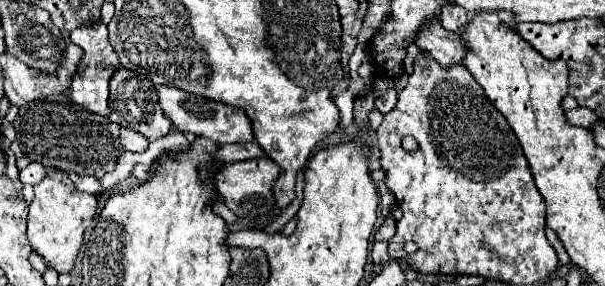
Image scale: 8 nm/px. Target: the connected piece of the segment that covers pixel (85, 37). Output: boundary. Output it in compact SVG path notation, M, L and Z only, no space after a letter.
M91 22L89 28L77 28L77 30L71 32L71 42L77 44L79 48L83 48L83 56L81 56L81 62L79 62L79 70L73 76L73 82L69 86L69 102L83 106L91 114L99 114L99 116L107 118L111 114L109 106L107 106L109 80L113 78L115 70L121 66L119 56L115 54L113 46L109 44L107 26L103 22Z

